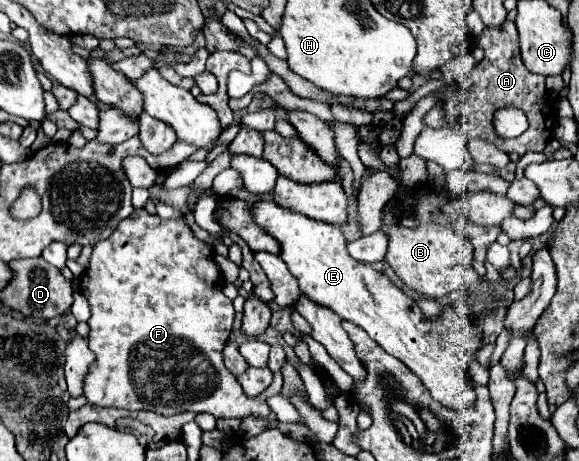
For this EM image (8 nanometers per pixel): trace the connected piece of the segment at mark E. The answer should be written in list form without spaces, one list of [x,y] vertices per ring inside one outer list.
[[[266,199],[248,201],[248,207],[250,207],[250,215],[252,215],[254,223],[280,243],[280,257],[288,265],[290,273],[298,279],[300,291],[304,295],[308,295],[312,301],[332,309],[342,319],[362,327],[382,349],[386,349],[386,353],[398,357],[408,369],[412,369],[412,373],[416,373],[422,379],[422,383],[428,387],[432,397],[436,401],[440,401],[444,407],[466,411],[474,405],[474,391],[468,383],[466,367],[468,367],[470,357],[474,357],[474,351],[478,349],[480,339],[476,335],[476,327],[470,323],[470,309],[466,305],[464,305],[464,313],[460,313],[460,309],[454,303],[454,305],[442,307],[440,319],[424,321],[418,305],[410,297],[406,297],[400,289],[396,289],[386,275],[382,275],[376,269],[372,269],[370,265],[360,263],[350,257],[350,253],[346,249],[346,237],[338,225],[310,219],[294,209],[282,207],[274,201],[266,201]]]

